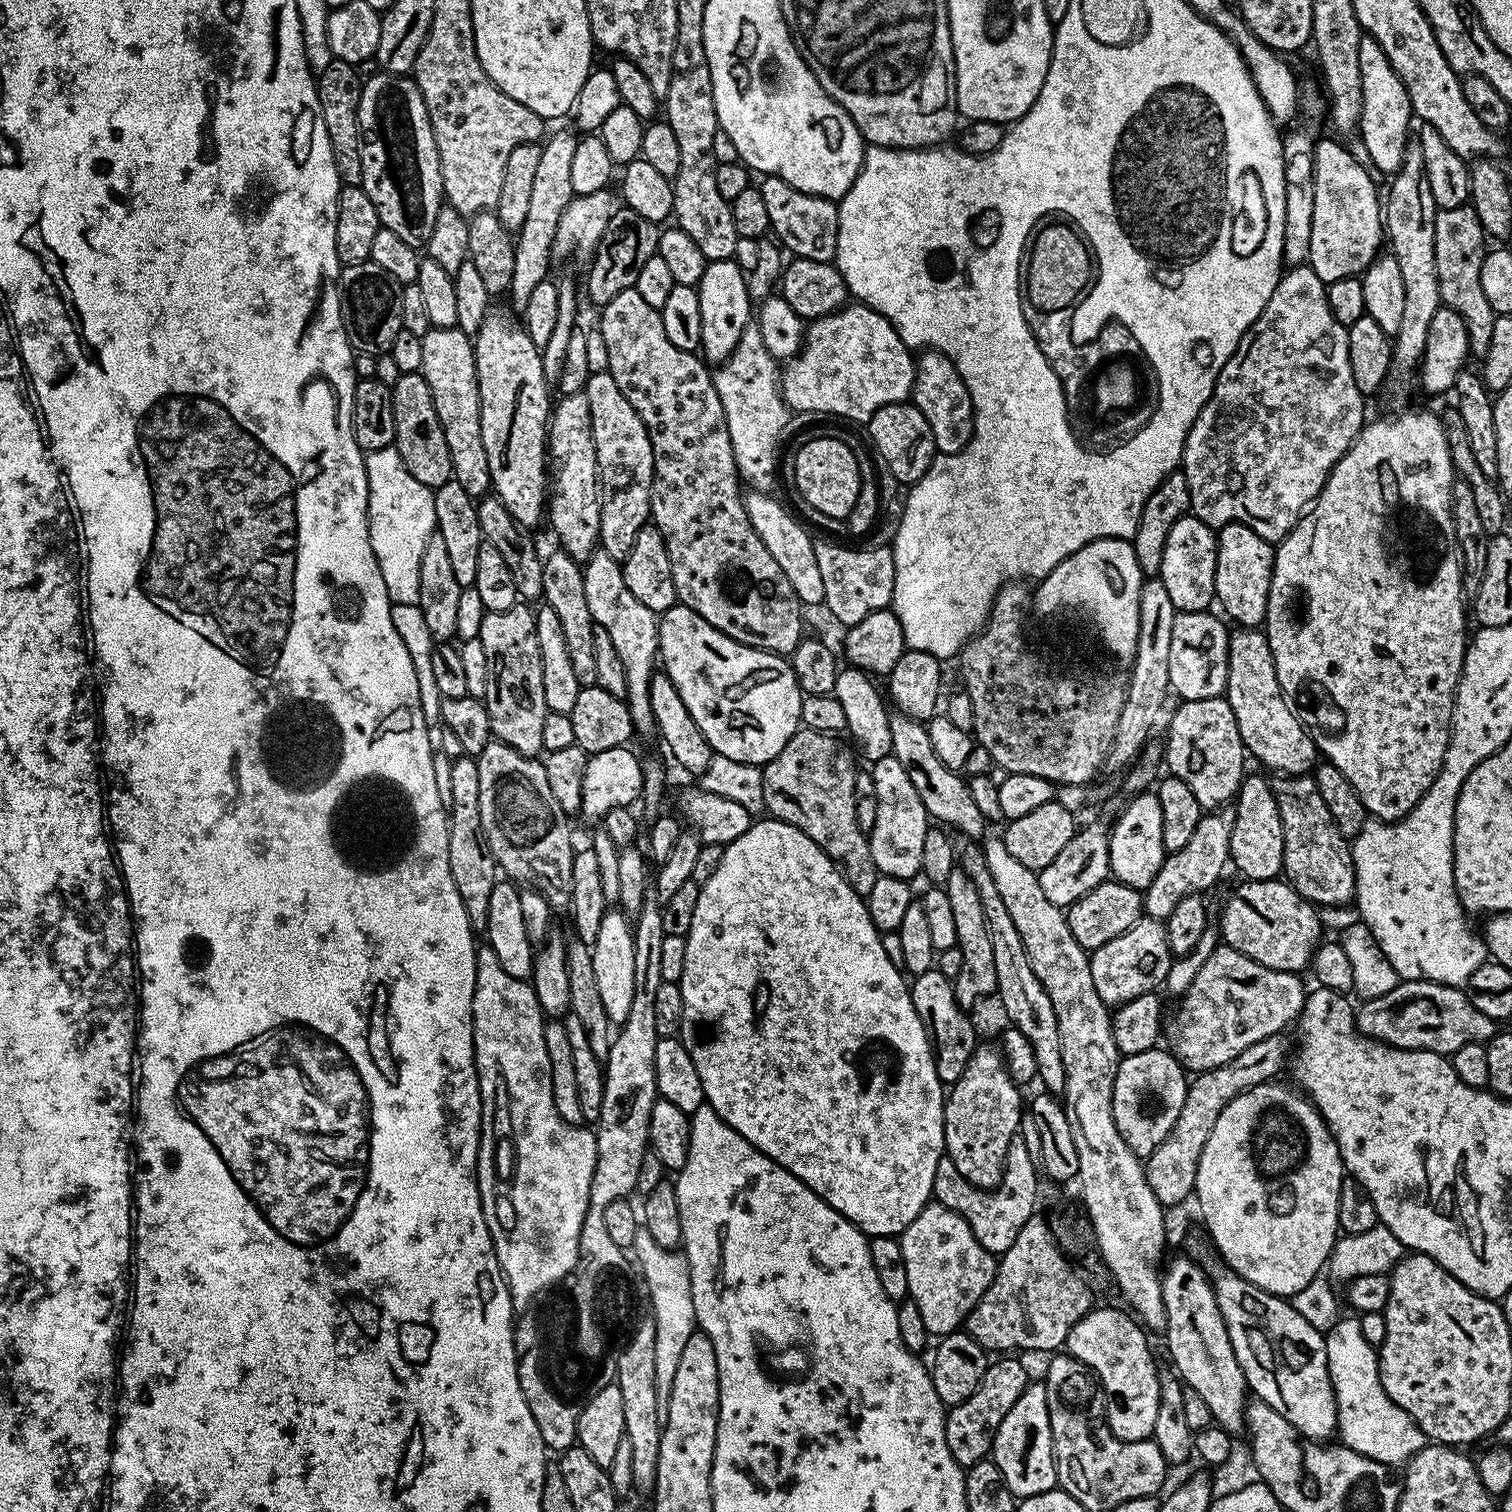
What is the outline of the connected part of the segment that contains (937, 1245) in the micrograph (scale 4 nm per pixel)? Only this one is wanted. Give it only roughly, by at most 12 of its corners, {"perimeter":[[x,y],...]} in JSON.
{"perimeter":[[929,1202],[898,1239],[929,1334],[957,1331],[997,1257]]}

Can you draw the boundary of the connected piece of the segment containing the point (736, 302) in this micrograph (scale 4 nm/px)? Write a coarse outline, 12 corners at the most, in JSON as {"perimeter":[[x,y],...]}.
{"perimeter":[[734,259],[705,263],[698,285],[700,348],[723,362],[754,300]]}

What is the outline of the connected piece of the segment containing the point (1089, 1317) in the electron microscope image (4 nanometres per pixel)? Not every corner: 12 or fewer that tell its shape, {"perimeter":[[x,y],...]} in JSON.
{"perimeter":[[1093,1307],[1066,1352],[1112,1399],[1108,1429],[1149,1439],[1162,1372],[1149,1333]]}

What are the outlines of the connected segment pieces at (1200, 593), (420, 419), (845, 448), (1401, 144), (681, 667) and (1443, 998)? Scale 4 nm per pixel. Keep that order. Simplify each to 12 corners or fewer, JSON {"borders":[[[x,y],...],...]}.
{"borders":[[[1194,515],[1174,522],[1159,580],[1177,612],[1216,600],[1217,533]],[[420,372],[391,385],[395,447],[430,489],[453,479],[446,434]],[[832,436],[796,452],[796,488],[847,521],[860,475],[851,443]],[[1361,35],[1358,137],[1377,173],[1402,166],[1414,121],[1402,78]],[[677,603],[658,660],[715,755],[763,766],[801,727],[791,663]],[[1400,980],[1360,1035],[1451,1057],[1498,1031],[1463,987]]]}

